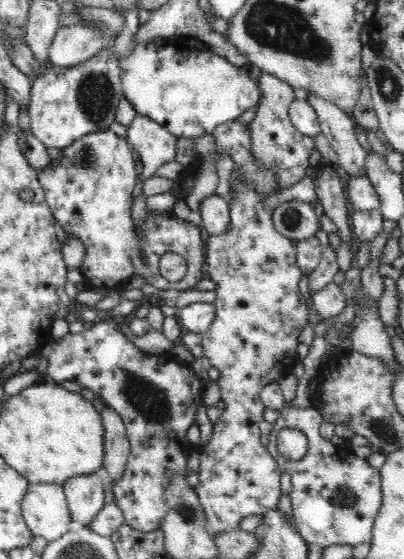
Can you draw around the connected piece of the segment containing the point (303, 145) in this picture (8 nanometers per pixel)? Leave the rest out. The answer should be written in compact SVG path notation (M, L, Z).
M262 72L258 87L260 102L257 115L250 123L251 154L272 170L279 188L291 188L293 184L303 180L307 174L314 141L309 136L303 136L291 123L288 111L295 100L295 95L294 88L290 84L272 74Z

